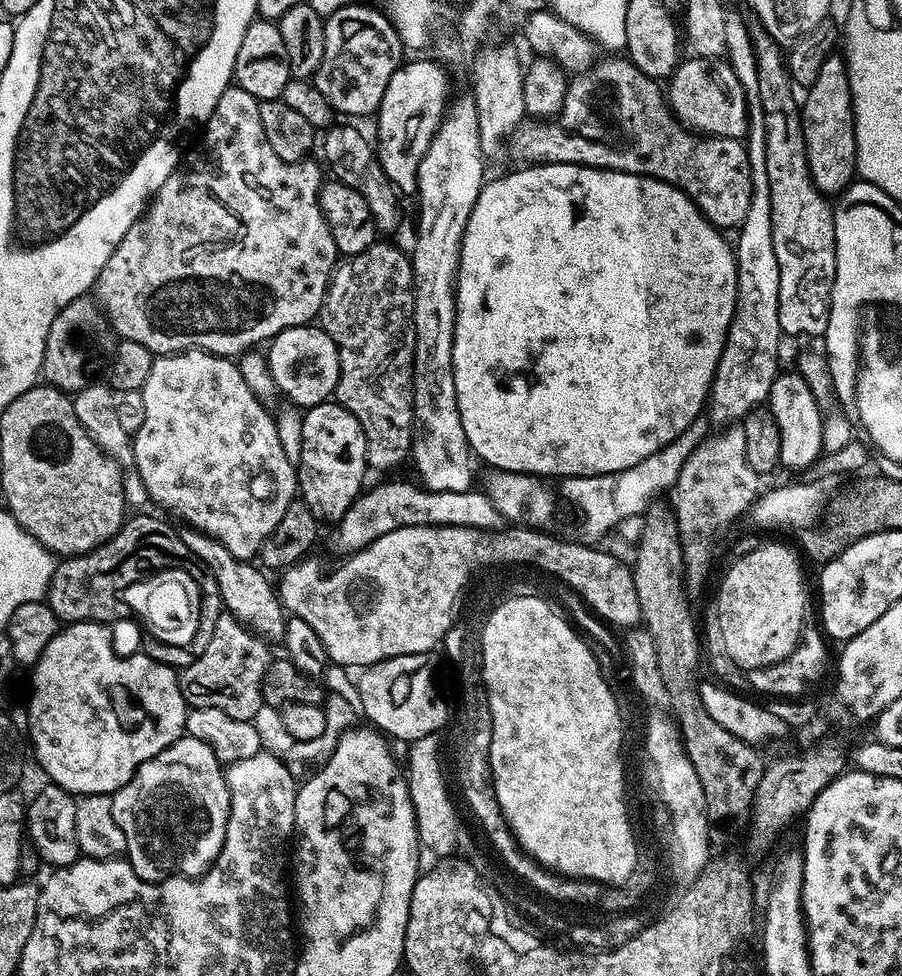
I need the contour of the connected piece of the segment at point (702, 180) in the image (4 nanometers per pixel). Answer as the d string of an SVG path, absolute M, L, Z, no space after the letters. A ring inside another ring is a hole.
M612 54L609 55L612 56L609 58L609 60L603 60L603 58L597 59L594 64L590 68L588 68L587 71L583 72L577 72L575 75L569 79L568 82L568 89L566 90L566 98L564 99L564 109L561 110L558 119L556 118L528 118L523 121L523 123L517 125L515 132L511 135L510 137L510 152L512 150L513 154L516 156L521 156L522 159L521 161L524 162L535 162L537 164L584 164L588 168L608 168L611 170L611 172L629 172L630 174L634 174L635 176L651 176L652 179L654 180L664 180L667 182L667 184L672 184L674 185L678 190L682 190L687 194L687 196L696 203L696 209L701 212L701 214L706 217L710 221L710 223L715 224L717 228L721 230L729 230L728 228L732 228L732 230L739 229L740 225L742 224L743 220L746 218L747 214L747 208L751 204L751 194L752 194L752 177L749 175L749 169L748 169L748 156L747 156L747 150L745 148L745 145L741 143L740 140L731 140L730 138L726 138L725 136L705 136L703 134L697 134L687 128L684 127L683 124L680 123L679 120L676 119L675 116L672 114L671 108L668 106L668 102L665 96L665 93L662 91L661 85L660 88L655 79L651 76L647 76L642 70L638 70L635 66L635 64L632 63L631 60L627 58L621 58L619 60L618 57L619 55Z

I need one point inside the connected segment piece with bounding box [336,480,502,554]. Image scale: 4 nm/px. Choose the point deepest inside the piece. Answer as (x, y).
(382, 509)

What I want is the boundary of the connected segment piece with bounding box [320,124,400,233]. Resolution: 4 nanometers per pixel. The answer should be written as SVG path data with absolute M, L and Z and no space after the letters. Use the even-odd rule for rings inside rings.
M334 124L323 133L320 146L321 149L324 148L324 156L332 170L331 175L351 189L358 190L365 198L371 214L374 215L377 231L392 231L400 220L400 198L381 168L379 155L373 143L371 146L367 138L352 126Z

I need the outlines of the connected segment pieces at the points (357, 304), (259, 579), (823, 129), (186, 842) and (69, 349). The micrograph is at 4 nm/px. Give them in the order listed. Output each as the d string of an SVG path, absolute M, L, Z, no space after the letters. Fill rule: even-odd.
M377 242L362 250L362 254L337 263L318 317L319 327L330 334L340 359L335 403L341 404L347 412L354 414L354 418L358 418L358 426L362 426L362 434L366 438L369 469L377 468L380 472L398 467L403 460L409 459L412 451L412 363L416 337L412 325L413 314L414 282L409 253L392 244Z
M181 527L178 535L181 542L192 551L193 557L211 572L214 582L218 582L221 605L239 624L244 625L249 632L255 632L262 640L280 642L285 639L286 611L280 603L273 583L268 582L263 576L265 573L255 563L234 558L234 554L230 554L226 546L196 528Z
M831 54L824 58L818 78L806 88L806 94L808 97L802 100L802 123L810 174L820 192L843 193L857 175L856 117L852 115L848 61L843 55Z
M185 734L179 740L175 740L170 747L162 750L162 754L158 754L144 762L134 774L134 778L130 778L130 782L126 782L126 786L122 786L116 792L111 793L111 798L114 822L118 824L118 830L122 830L122 834L126 834L124 851L128 865L134 870L134 874L138 874L138 878L153 882L165 880L167 876L199 878L208 871L208 867L218 858L226 838L226 826L228 825L228 815L230 814L230 790L228 789L228 781L222 762L216 757L214 750L210 750L210 746L206 746L204 742L198 742L198 738Z
M95 303L93 308L70 308L66 305L54 322L50 322L46 334L40 366L43 379L48 379L45 381L51 387L59 388L65 394L80 392L99 377L96 376L99 372L101 375L107 369L117 343L118 337L99 303Z

